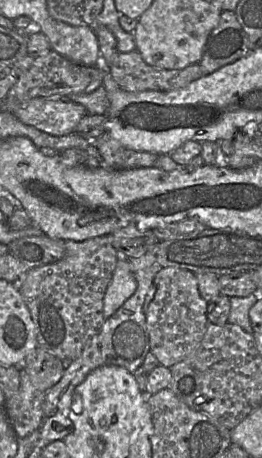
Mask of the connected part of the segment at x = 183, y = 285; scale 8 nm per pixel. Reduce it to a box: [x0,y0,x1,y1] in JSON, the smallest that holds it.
[146,267,209,368]

